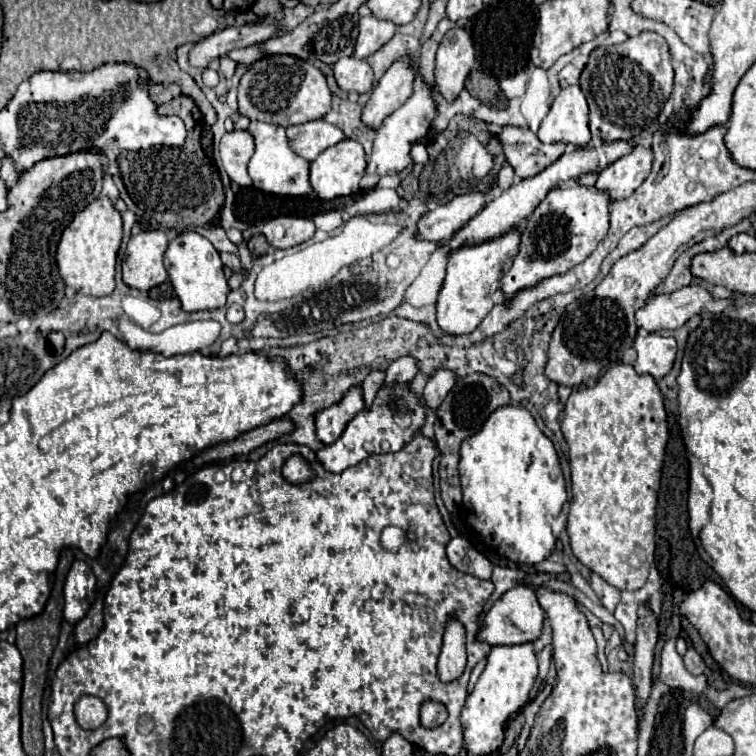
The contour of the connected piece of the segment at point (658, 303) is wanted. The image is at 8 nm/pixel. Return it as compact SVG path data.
M690 284L672 294L654 296L644 308L636 312L636 324L638 328L644 328L648 332L656 332L662 328L672 330L680 328L688 318L704 310L720 314L734 304L736 302L732 298L714 298L714 294L704 286Z

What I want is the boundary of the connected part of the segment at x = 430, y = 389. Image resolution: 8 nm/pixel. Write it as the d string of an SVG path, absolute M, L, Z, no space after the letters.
M448 368L436 370L430 376L430 380L428 380L426 388L424 388L424 402L426 402L426 406L438 408L442 404L442 400L446 398L446 394L454 388L454 384L456 384L454 372L450 372Z

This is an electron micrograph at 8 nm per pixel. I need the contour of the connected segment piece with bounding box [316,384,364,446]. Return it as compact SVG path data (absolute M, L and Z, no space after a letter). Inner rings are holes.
M362 384L350 386L342 400L338 404L332 404L330 408L322 408L316 416L316 434L322 444L332 444L340 438L346 424L364 410L364 398L362 398Z

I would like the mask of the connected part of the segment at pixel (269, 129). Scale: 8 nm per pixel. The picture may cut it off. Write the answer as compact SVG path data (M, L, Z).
M250 122L248 132L252 134L256 144L256 152L248 162L248 174L254 182L254 188L278 196L306 196L312 192L312 186L308 182L308 162L288 146L282 126L266 122Z

